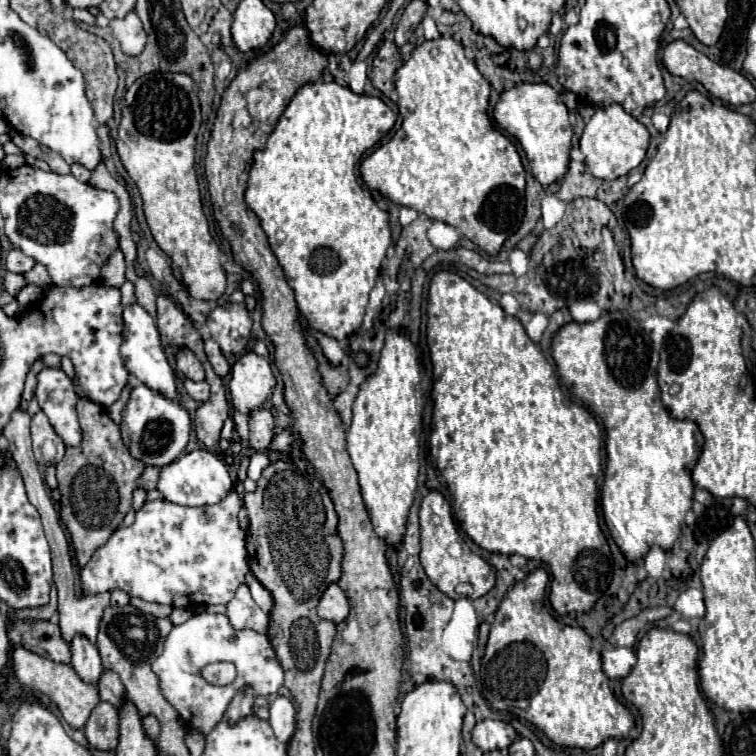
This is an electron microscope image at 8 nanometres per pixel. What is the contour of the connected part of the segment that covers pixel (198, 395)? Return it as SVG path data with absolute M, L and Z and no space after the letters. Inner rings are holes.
M183 380L183 386L187 390L187 394L195 400L195 402L207 402L209 400L209 384L207 382L193 382L193 380Z

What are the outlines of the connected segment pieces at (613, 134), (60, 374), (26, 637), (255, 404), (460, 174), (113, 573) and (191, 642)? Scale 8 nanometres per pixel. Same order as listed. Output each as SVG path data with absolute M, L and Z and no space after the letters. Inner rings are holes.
M619 104L597 108L581 136L581 152L585 154L585 166L593 176L601 180L615 180L619 176L629 174L643 162L647 146L649 146L647 128L641 122L637 122L631 114L627 114Z
M43 368L37 380L35 398L41 410L47 414L65 446L77 446L81 442L81 428L75 412L77 394L73 382L61 368Z
M23 620L9 628L9 640L53 662L71 664L71 650L65 640L61 640L59 626L51 622Z
M255 352L241 356L231 368L229 392L233 406L239 412L251 412L259 408L267 398L271 398L277 380L271 370L271 362Z
M437 38L437 40L429 40L429 42L423 42L419 46L415 46L415 50L411 52L411 58L397 70L395 74L395 90L399 94L399 114L403 118L403 124L401 124L401 130L397 132L397 136L393 136L387 144L379 146L375 152L371 152L363 162L361 162L361 178L363 182L371 188L371 190L379 190L383 196L387 196L391 202L399 204L399 206L407 206L407 208L413 208L413 210L419 210L423 214L427 214L431 220L441 220L445 224L451 224L455 226L465 238L469 238L473 244L477 244L483 252L487 254L499 254L503 242L517 232L517 228L521 226L521 220L525 216L525 170L523 170L523 164L521 164L521 158L513 146L513 142L503 136L501 132L497 132L487 116L487 92L483 92L481 88L483 86L491 86L477 70L477 66L465 58L463 54L463 46L459 42L455 42L453 38Z
M235 490L219 504L219 510L211 510L209 506L189 508L179 506L159 498L147 501L137 512L133 526L117 528L113 536L97 548L93 558L81 570L81 588L83 594L101 594L111 592L115 588L125 590L129 596L139 596L149 602L169 604L173 608L181 606L199 606L199 604L227 604L239 584L243 584L245 574L249 572L247 550L245 550L245 532L239 528L237 512L241 508L241 500Z
M195 614L191 620L173 626L169 636L165 638L165 650L155 660L155 672L159 674L163 696L175 706L179 718L191 726L201 730L203 734L213 730L215 724L225 716L229 700L237 692L237 688L245 688L245 684L253 686L257 696L275 694L283 686L283 668L277 660L273 646L269 646L269 638L257 632L241 630L237 632L225 614ZM211 662L233 662L237 666L237 678L227 686L205 684L201 670Z

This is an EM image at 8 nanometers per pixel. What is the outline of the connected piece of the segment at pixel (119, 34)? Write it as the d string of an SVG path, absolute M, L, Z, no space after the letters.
M129 12L121 20L117 20L117 18L111 20L109 26L113 30L113 36L119 40L121 50L127 56L139 56L143 52L145 42L147 42L147 34L145 34L143 24L135 12Z

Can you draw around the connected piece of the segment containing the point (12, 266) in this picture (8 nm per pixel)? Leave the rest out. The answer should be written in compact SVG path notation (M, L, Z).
M13 248L9 254L7 254L7 260L5 260L5 266L9 272L15 272L15 274L25 274L29 272L33 266L35 266L35 260L25 256L21 250Z

